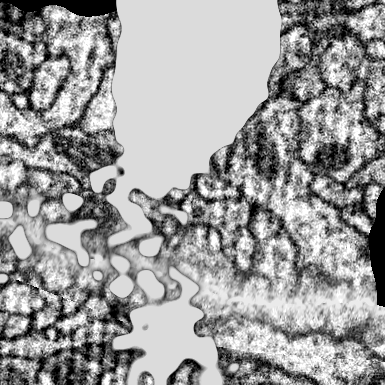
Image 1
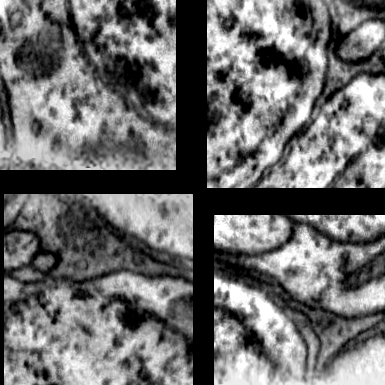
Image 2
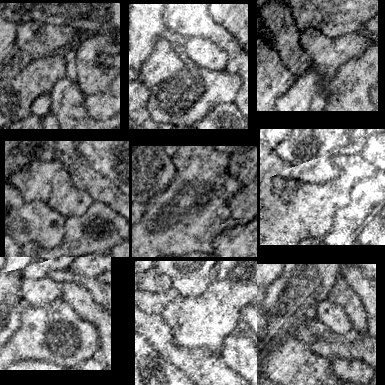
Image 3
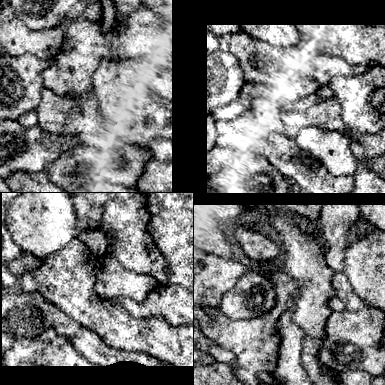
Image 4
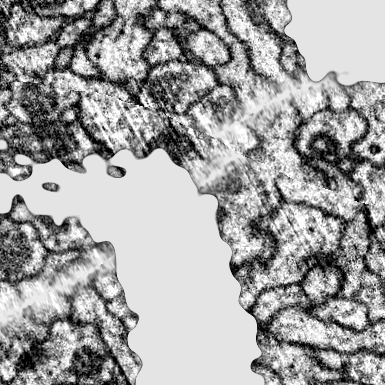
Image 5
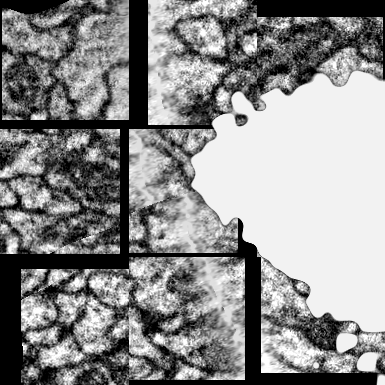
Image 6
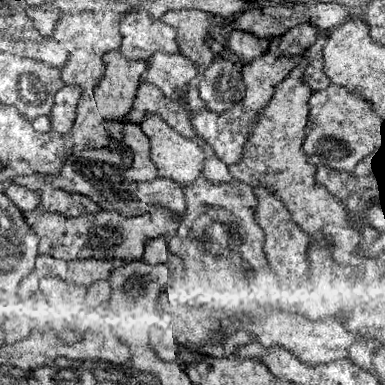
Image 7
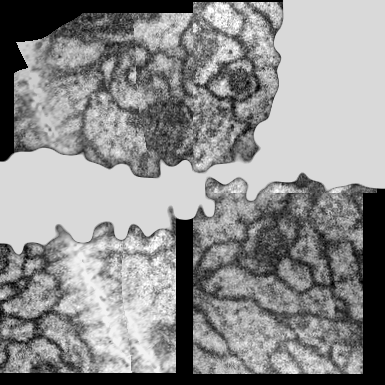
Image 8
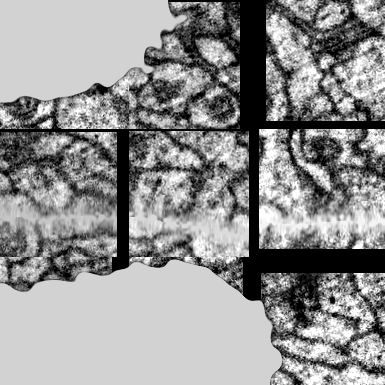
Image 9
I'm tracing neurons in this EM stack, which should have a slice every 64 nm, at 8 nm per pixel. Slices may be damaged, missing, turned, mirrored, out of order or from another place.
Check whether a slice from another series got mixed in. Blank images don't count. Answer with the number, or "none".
2

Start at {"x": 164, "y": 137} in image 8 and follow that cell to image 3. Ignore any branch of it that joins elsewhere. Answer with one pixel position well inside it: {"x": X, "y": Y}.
{"x": 136, "y": 168}

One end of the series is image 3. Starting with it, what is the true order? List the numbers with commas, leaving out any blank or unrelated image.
3, 8, 5, 9, 4, 6, 7, 1

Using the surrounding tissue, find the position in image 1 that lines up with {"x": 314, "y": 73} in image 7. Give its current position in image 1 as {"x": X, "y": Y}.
{"x": 308, "y": 82}

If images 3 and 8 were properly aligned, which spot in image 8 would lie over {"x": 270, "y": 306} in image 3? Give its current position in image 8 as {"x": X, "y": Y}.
{"x": 234, "y": 265}

